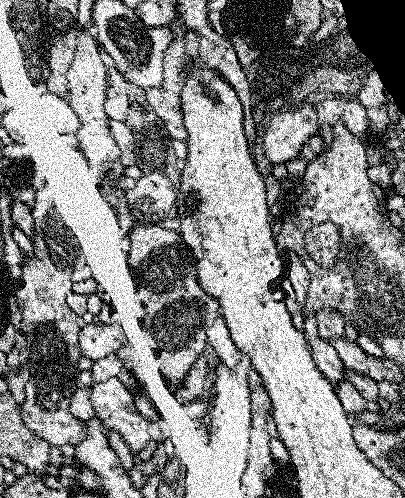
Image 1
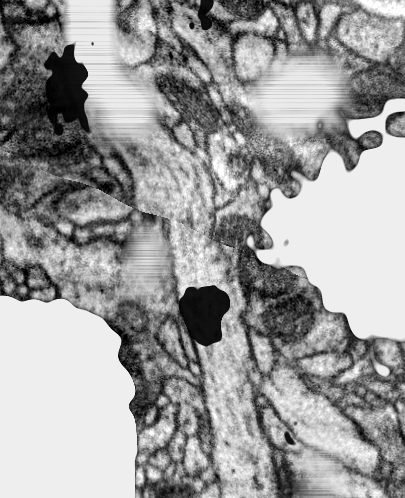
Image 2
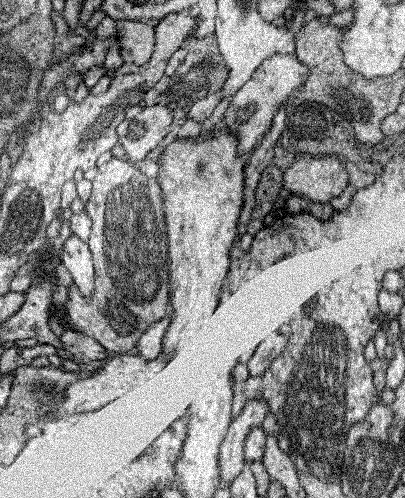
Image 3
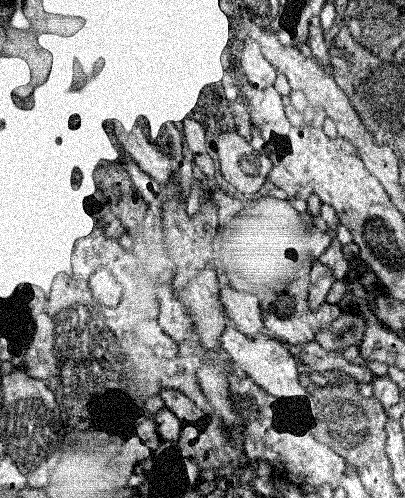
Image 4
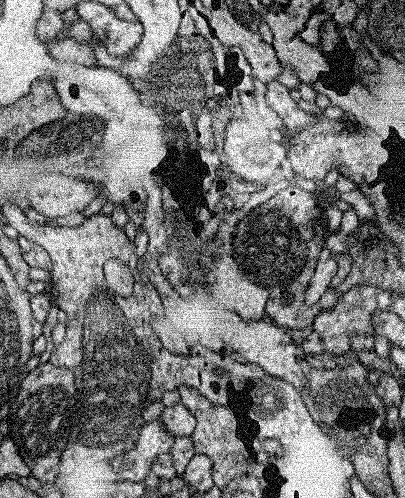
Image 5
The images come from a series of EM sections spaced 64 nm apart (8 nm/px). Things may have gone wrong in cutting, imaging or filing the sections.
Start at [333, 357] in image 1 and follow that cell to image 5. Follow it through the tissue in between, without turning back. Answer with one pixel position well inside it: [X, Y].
[180, 422]

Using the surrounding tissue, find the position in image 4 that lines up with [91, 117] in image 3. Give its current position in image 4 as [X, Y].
[300, 149]

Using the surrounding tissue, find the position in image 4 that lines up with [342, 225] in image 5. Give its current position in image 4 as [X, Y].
[327, 247]

